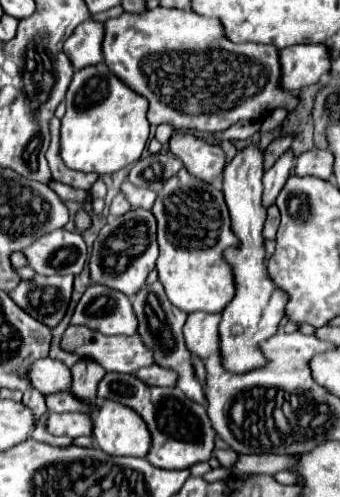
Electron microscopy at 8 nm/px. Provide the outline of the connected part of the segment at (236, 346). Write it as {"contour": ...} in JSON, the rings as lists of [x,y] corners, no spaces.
{"contour":[[[248,144],[224,168],[224,196],[232,218],[232,230],[240,238],[240,246],[226,252],[226,260],[234,268],[236,276],[236,296],[222,312],[220,352],[224,368],[234,374],[244,374],[266,364],[256,344],[276,334],[278,322],[284,318],[284,304],[286,304],[286,296],[282,296],[284,292],[280,292],[272,284],[264,264],[262,226],[266,220],[266,210],[260,200],[262,174],[264,174],[264,150],[256,144]]]}

